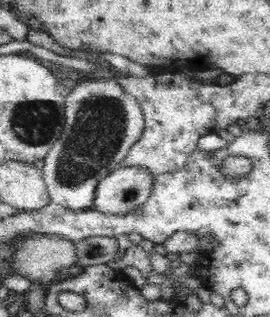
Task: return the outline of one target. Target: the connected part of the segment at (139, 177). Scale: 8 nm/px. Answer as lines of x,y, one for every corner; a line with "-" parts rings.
144,167
116,168
98,182
92,209
106,215
134,212
150,196
155,177

